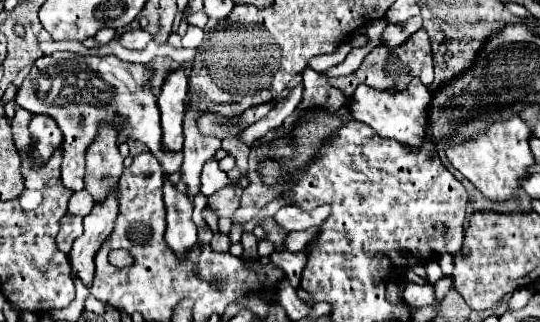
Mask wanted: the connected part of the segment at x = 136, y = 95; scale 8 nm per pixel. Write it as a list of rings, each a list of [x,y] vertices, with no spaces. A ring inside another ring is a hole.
[[[52,53],[36,59],[30,73],[26,75],[22,87],[16,93],[16,103],[30,113],[46,113],[50,115],[60,131],[64,133],[64,159],[62,159],[62,183],[70,191],[84,189],[82,173],[84,173],[84,151],[90,143],[90,137],[96,133],[98,121],[106,117],[112,121],[118,111],[124,119],[126,129],[120,133],[120,141],[136,139],[150,147],[156,159],[162,163],[164,173],[176,173],[182,163],[182,153],[166,151],[162,145],[162,125],[160,113],[156,105],[156,97],[152,95],[152,87],[146,81],[148,64],[124,62],[114,55],[108,57],[84,57],[78,53]],[[80,117],[84,117],[84,127],[78,129]]]

